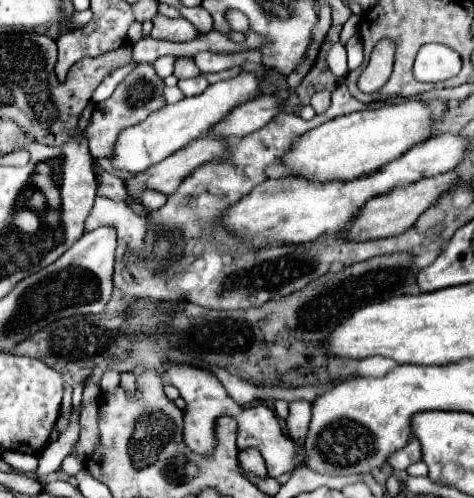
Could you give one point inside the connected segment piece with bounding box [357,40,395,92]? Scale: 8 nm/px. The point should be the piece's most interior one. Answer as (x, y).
(375, 75)

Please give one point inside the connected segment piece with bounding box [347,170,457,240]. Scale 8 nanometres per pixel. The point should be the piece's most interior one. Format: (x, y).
(390, 215)

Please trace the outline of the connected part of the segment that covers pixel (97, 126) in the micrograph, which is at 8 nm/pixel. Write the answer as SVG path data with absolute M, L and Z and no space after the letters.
M139 64L135 72L131 72L123 84L119 84L111 98L95 104L95 110L91 114L91 122L85 128L85 138L89 142L89 150L93 158L109 158L113 152L113 146L117 142L117 136L121 130L135 126L143 122L151 112L165 106L163 100L163 80L155 74L151 64Z

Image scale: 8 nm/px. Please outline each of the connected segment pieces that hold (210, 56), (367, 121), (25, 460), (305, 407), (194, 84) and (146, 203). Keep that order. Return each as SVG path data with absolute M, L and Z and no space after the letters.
M247 50L239 54L213 54L213 52L199 52L195 58L195 64L201 72L221 72L233 66L243 66L245 62L261 64L261 52L259 50Z
M407 100L405 104L385 104L375 110L361 110L353 112L335 120L329 120L327 124L321 124L319 128L307 132L307 136L301 136L295 142L295 148L283 158L283 166L299 176L307 176L309 180L353 180L355 176L371 174L377 168L385 166L387 162L403 156L409 148L425 142L431 138L431 128L445 116L449 110L449 104L443 100L431 100L431 102L419 102L419 100Z
M5 451L2 457L13 469L24 473L33 472L38 467L38 457L36 455Z
M307 400L289 402L287 428L289 428L289 436L293 438L293 442L297 446L305 444L309 422L311 422L311 402L307 402Z
M197 76L191 80L179 80L179 88L183 90L185 96L197 96L197 94L205 92L207 86L209 86L209 82L203 76Z
M146 189L141 197L144 210L158 210L167 201L167 196L152 189Z

